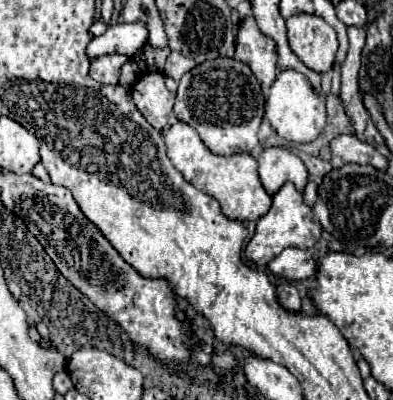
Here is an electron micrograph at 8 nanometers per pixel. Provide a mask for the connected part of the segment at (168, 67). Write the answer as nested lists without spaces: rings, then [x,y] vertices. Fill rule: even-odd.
[[[171,52],[171,56],[167,58],[167,64],[165,64],[165,74],[179,82],[181,76],[183,76],[185,72],[189,72],[193,66],[195,66],[195,62],[193,62],[191,58],[183,58],[181,54]]]

